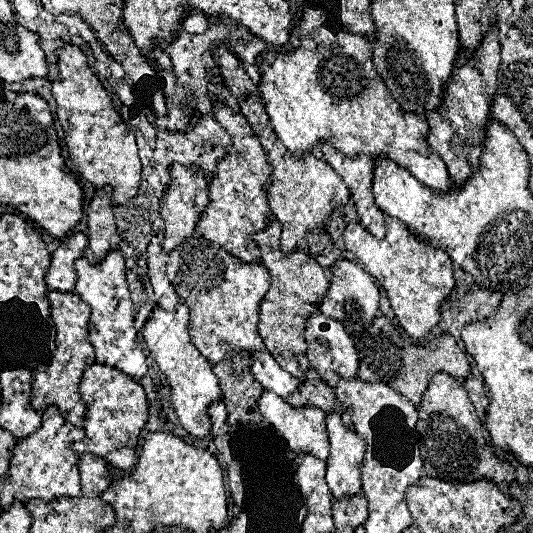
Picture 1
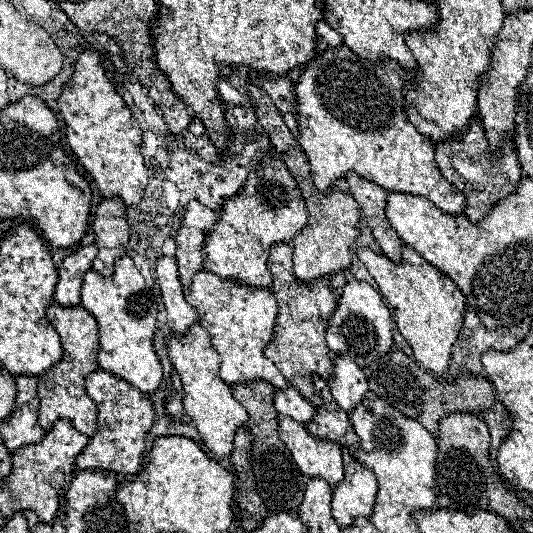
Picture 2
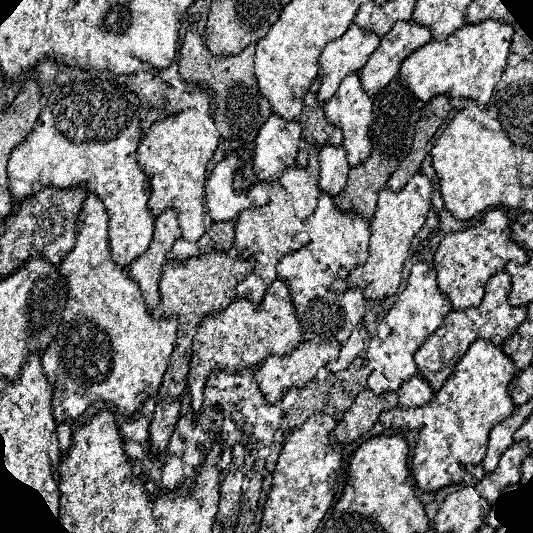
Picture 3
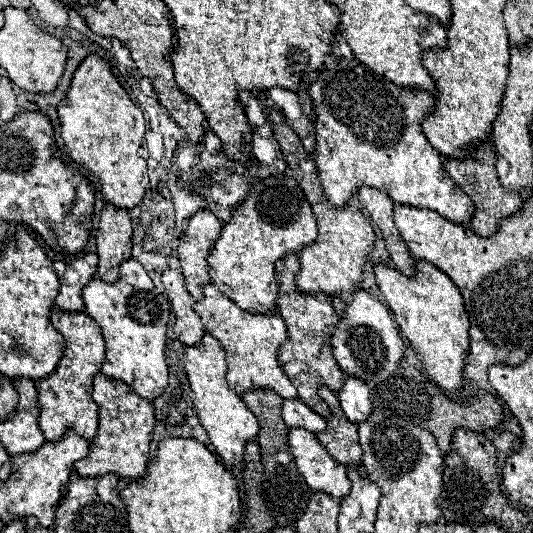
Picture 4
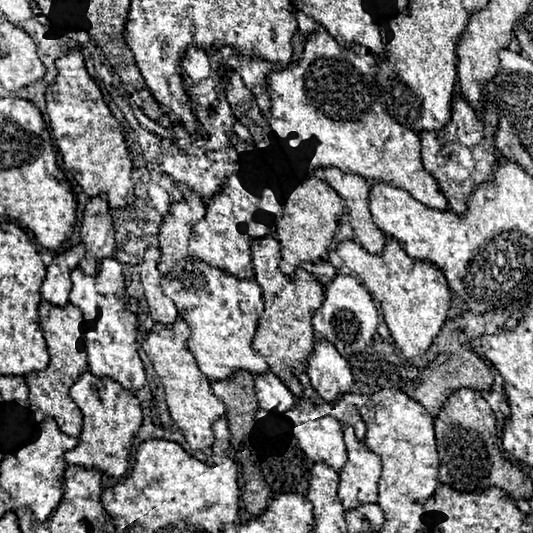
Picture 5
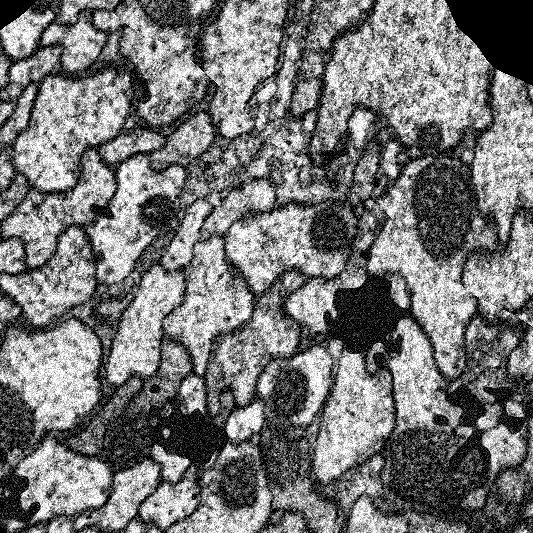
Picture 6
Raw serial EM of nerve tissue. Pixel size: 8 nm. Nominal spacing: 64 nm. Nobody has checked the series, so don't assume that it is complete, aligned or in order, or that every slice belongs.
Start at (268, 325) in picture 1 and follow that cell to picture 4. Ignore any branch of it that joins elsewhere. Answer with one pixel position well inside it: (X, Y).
(311, 318)

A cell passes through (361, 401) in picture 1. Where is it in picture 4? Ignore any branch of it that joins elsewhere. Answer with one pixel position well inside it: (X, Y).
(403, 459)

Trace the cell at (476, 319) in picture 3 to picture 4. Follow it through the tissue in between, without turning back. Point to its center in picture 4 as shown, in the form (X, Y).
(65, 395)

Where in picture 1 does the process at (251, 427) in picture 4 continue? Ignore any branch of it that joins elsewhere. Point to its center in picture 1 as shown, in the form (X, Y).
(194, 387)

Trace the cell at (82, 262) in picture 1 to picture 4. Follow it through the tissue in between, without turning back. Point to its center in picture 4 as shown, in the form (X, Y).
(133, 316)

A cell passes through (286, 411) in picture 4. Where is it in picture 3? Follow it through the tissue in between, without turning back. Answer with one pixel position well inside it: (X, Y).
(333, 169)

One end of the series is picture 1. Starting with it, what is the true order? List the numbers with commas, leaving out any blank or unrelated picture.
1, 3, 5, 2, 6, 4

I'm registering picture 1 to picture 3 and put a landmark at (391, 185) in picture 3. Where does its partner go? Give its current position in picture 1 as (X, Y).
(225, 411)

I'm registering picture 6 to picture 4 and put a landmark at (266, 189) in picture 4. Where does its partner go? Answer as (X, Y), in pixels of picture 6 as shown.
(328, 218)

